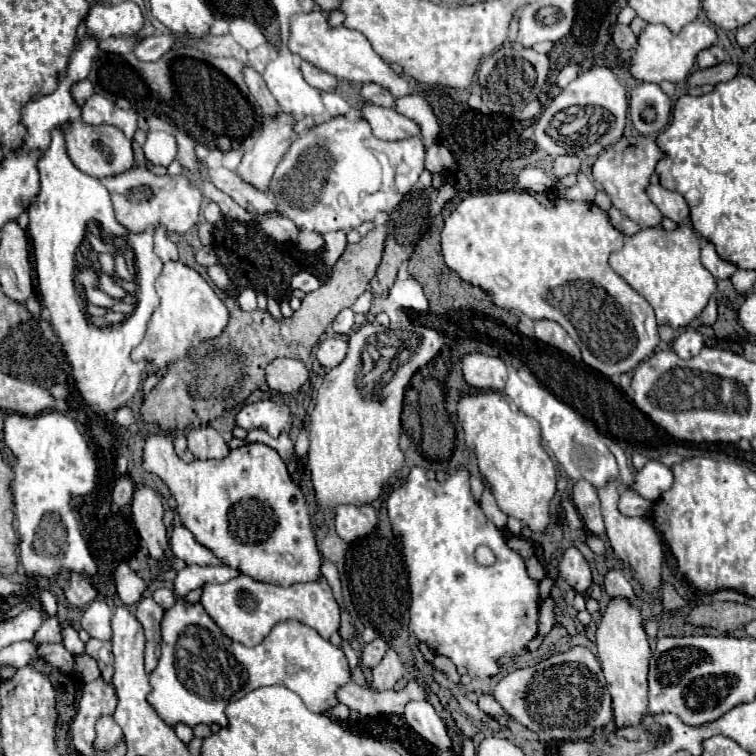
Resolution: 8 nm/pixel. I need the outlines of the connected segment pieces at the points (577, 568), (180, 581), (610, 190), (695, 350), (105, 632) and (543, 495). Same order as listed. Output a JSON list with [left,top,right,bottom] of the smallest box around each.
[[557,546,591,592],[175,566,239,596],[593,136,663,228],[673,330,703,358],[81,600,113,640],[457,392,557,530]]

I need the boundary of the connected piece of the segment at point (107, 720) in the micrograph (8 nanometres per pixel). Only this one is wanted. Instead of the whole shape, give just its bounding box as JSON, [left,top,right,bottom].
[95,716,123,752]

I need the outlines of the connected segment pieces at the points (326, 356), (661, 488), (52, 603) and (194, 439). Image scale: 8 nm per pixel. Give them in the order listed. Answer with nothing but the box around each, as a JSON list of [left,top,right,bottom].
[[317,336,347,368],[629,460,673,502],[41,592,58,616],[187,426,229,460]]

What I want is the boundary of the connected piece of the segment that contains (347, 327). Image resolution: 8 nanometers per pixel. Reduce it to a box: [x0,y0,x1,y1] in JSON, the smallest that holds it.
[333,308,355,334]

